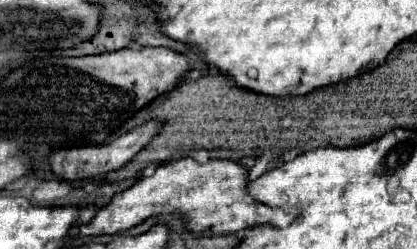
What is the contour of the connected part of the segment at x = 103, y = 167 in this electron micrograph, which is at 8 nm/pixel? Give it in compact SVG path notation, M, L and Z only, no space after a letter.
M152 118L140 126L136 126L134 130L118 136L114 142L110 144L102 144L102 146L80 146L80 148L66 148L66 150L58 150L50 156L50 166L54 170L54 174L58 174L64 180L86 180L86 178L94 178L106 172L114 172L118 168L122 168L124 164L128 164L144 146L148 146L148 142L158 134L158 128L162 126L160 120Z

